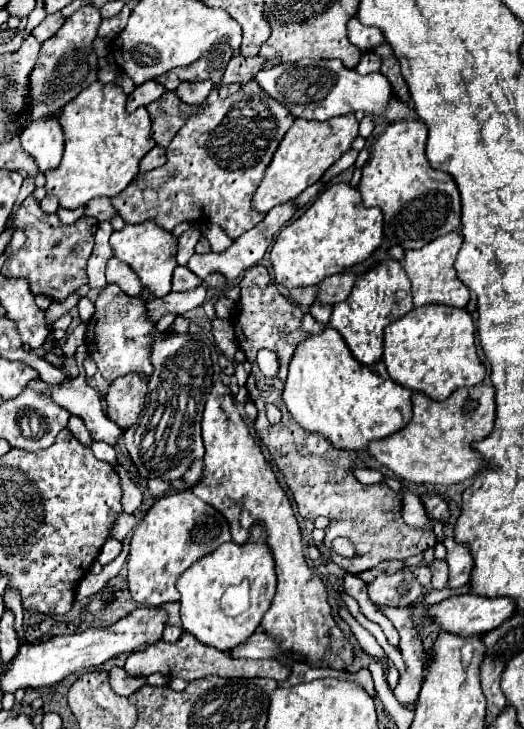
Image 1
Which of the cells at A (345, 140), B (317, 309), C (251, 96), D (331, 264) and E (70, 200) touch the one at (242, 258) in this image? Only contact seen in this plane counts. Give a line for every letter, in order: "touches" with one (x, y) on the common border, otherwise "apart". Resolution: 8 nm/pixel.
A: touches (278, 205)
B: apart
C: touches (250, 229)
D: touches (279, 232)
E: apart

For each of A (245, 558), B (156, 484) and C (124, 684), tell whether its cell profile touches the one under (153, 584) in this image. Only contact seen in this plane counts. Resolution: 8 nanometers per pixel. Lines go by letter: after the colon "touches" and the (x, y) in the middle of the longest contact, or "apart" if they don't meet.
A: touches (193, 564)
B: touches (162, 495)
C: apart

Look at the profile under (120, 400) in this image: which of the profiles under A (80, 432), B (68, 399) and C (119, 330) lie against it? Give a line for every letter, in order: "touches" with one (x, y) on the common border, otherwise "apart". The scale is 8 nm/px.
A: apart
B: touches (113, 421)
C: touches (130, 373)

